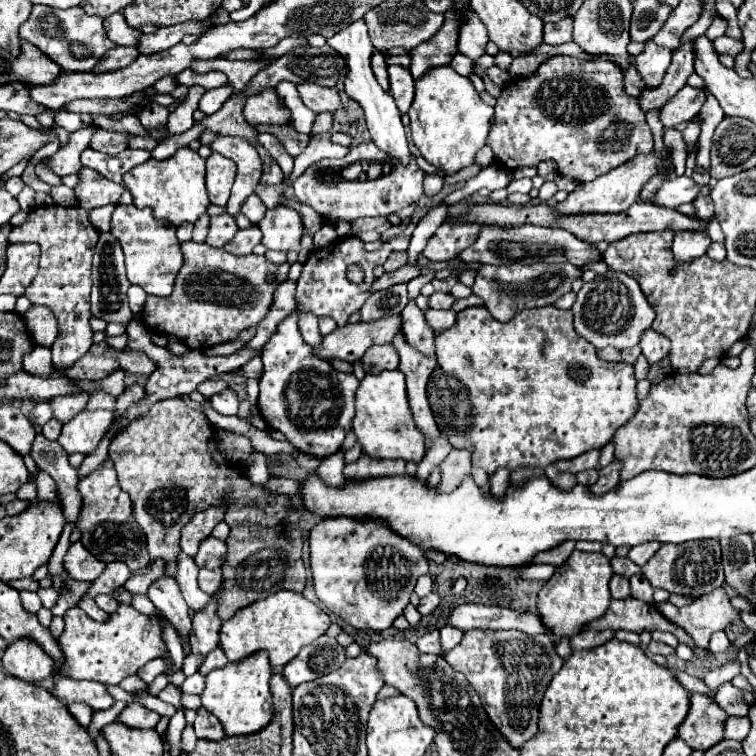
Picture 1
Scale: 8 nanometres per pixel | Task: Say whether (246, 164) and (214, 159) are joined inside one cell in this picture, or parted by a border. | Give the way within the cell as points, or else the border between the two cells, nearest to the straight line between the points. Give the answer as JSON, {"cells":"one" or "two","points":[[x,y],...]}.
{"cells":"two","points":[[213,152],[218,152],[230,158],[237,167],[236,178],[232,185],[226,208]]}

